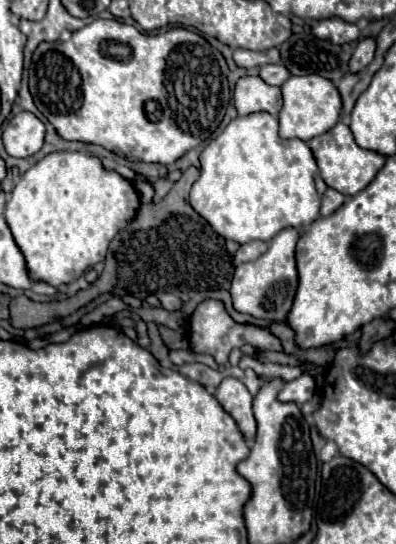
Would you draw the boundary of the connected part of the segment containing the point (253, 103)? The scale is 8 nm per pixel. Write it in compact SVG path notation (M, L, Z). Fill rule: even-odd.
M259 76L239 78L233 98L239 116L253 112L269 112L271 116L277 116L281 110L281 88L265 84Z

